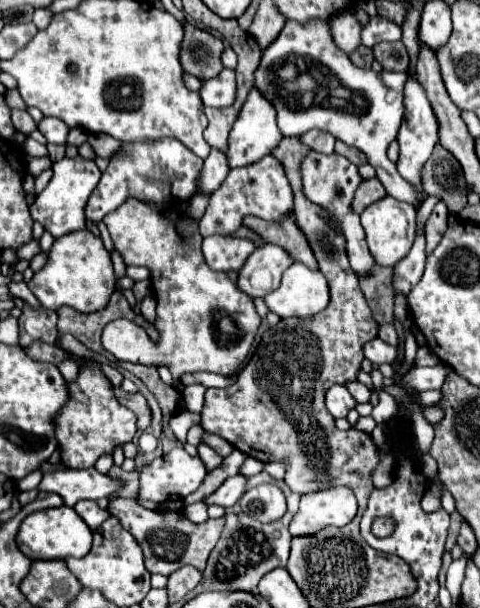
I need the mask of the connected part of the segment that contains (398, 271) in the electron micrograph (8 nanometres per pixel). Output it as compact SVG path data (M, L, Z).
M417 230L415 232L415 244L411 248L411 252L395 266L395 276L393 276L393 288L397 292L409 294L409 290L419 282L423 268L425 268L425 230Z

